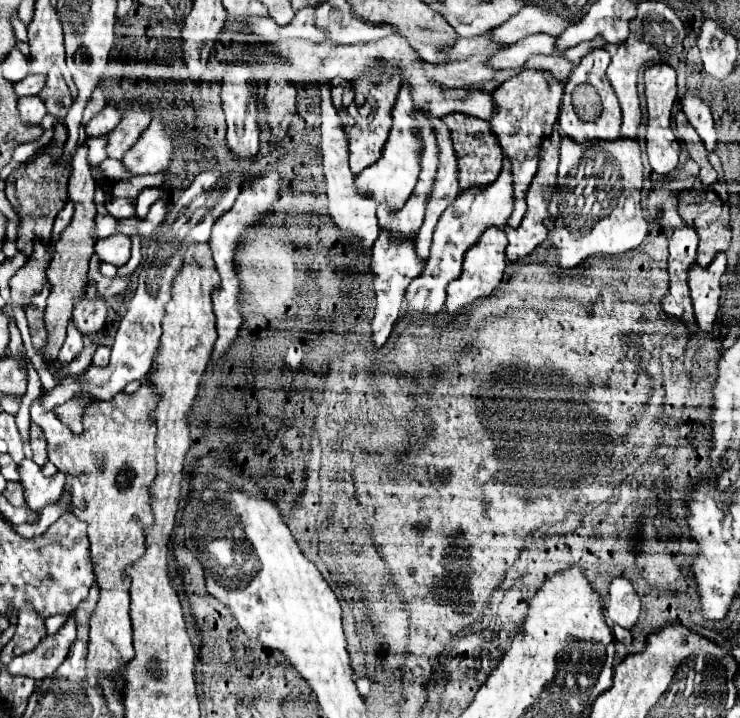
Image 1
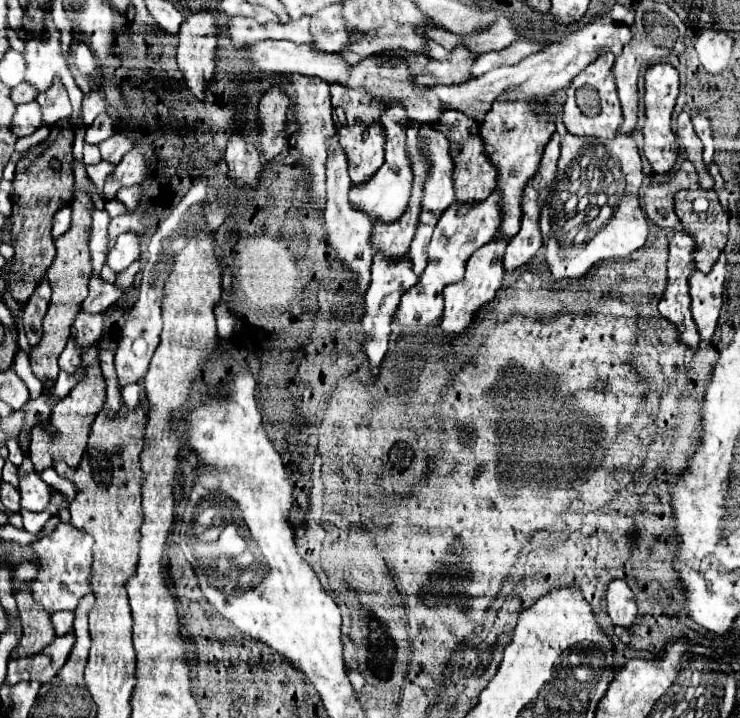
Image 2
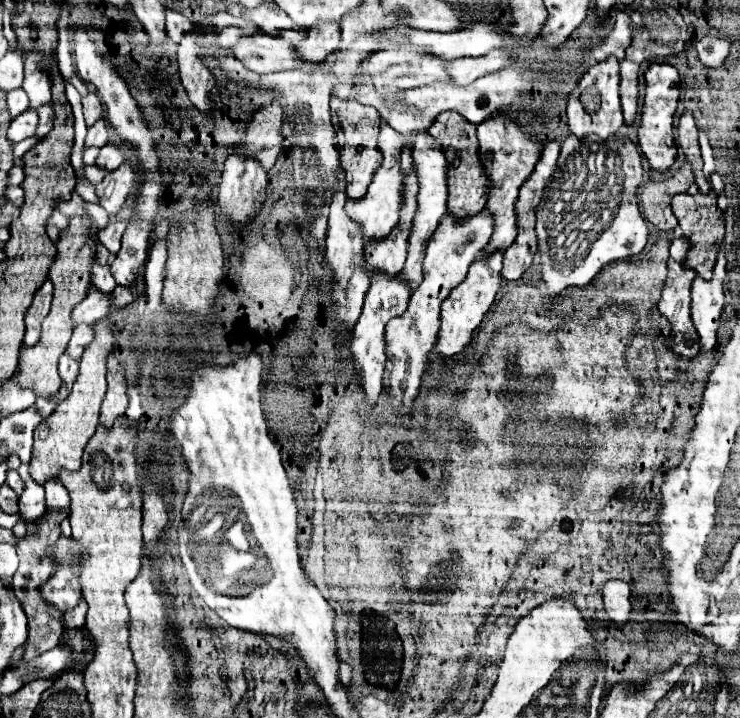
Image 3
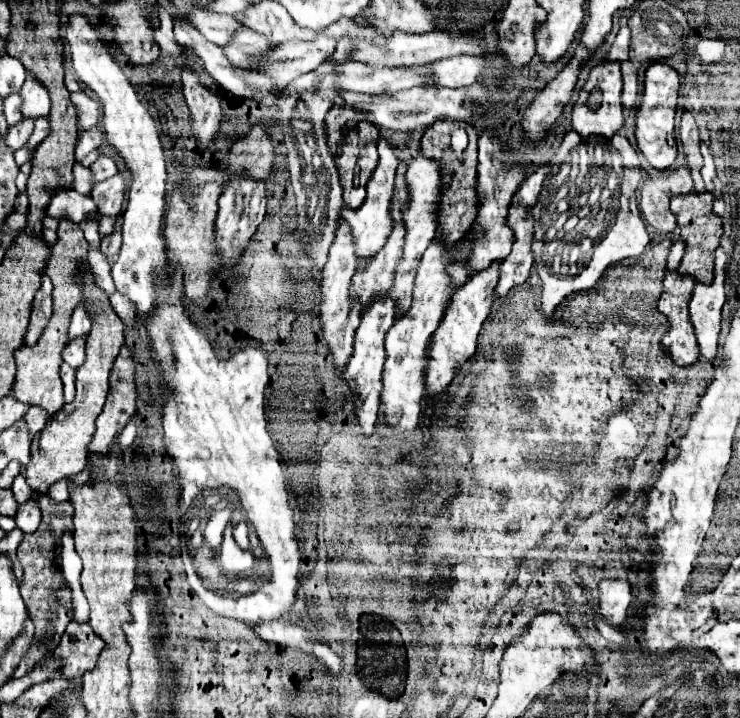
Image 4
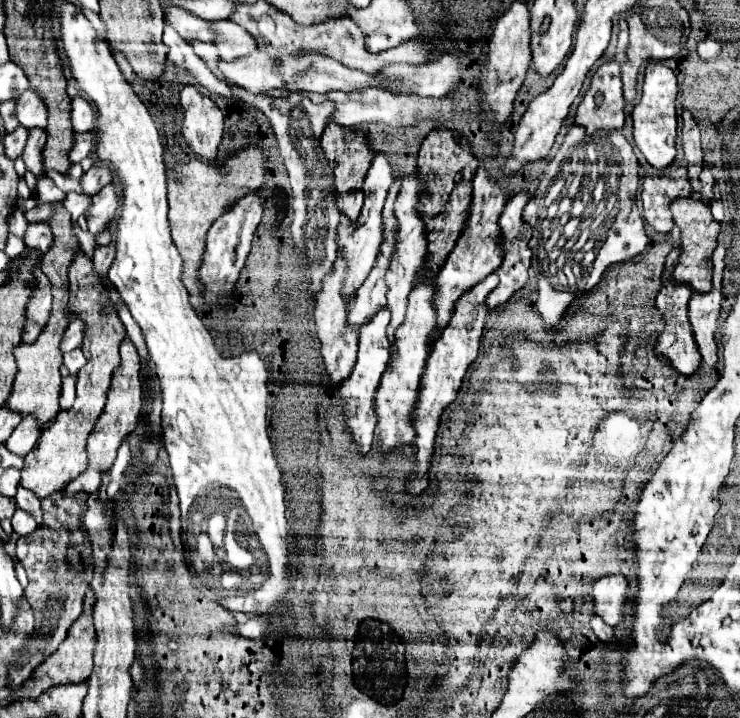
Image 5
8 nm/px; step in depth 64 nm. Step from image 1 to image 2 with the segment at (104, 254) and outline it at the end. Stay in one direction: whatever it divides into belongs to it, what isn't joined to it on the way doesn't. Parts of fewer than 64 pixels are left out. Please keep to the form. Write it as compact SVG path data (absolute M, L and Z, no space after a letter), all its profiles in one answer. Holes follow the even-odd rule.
M128 232L128 234L120 234L116 238L114 248L108 248L106 254L106 264L114 270L114 272L122 272L124 268L130 266L130 262L134 262L140 256L140 244L138 244L138 236Z

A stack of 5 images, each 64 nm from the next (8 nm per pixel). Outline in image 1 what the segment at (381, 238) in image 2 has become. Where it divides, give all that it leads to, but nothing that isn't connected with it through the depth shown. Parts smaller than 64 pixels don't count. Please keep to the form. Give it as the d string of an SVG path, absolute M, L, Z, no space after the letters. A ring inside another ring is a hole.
M418 182L414 188L414 194L406 200L400 212L388 212L388 208L380 204L378 206L380 228L386 228L394 236L404 236L404 238L416 234L424 218L424 208L428 204L430 190L432 190L432 182Z

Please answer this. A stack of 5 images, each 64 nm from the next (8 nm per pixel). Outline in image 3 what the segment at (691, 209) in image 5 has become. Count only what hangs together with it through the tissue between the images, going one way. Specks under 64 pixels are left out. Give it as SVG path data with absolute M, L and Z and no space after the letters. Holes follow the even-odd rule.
M672 198L672 208L676 214L684 214L682 232L690 240L692 248L686 258L686 266L694 268L698 276L710 280L716 256L722 248L724 240L724 212L718 208L706 208L702 204L694 204L696 198L688 198L690 206L682 204L682 198Z

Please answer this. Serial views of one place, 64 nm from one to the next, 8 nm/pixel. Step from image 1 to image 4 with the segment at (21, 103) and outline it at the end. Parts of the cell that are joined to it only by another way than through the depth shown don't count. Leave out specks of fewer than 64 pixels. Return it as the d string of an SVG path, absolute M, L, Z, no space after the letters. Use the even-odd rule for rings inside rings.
M20 120L16 122L10 130L8 130L8 136L6 136L6 144L12 148L12 150L18 150L20 146L24 146L28 142L28 136L32 134L32 128L34 128L34 120Z

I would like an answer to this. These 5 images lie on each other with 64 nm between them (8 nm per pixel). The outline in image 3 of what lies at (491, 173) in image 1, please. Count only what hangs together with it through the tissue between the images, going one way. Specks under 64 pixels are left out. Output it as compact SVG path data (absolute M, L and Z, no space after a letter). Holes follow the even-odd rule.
M440 114L428 132L442 144L446 158L450 162L448 164L448 190L450 190L448 208L450 212L460 218L480 212L484 208L484 196L488 196L488 176L484 176L484 166L480 164L474 124L470 124L458 114L450 114L448 118L442 118Z

